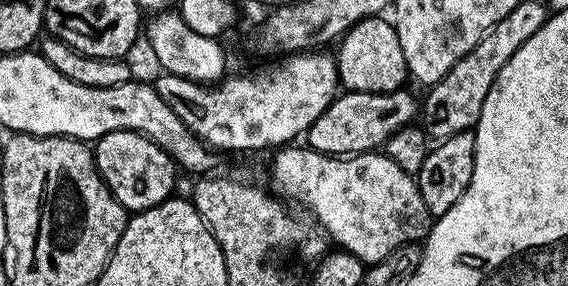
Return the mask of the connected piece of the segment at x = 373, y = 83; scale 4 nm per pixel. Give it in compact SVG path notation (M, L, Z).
M382 16L362 19L346 32L338 47L338 79L349 92L397 92L408 80L404 50L400 47L398 32L389 19Z

